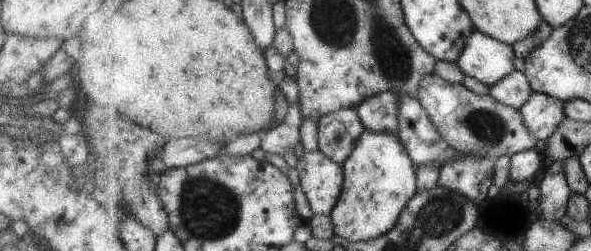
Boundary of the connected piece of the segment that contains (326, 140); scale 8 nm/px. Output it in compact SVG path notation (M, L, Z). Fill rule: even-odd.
M356 107L328 113L317 125L320 150L341 165L354 152L363 132L368 130Z

